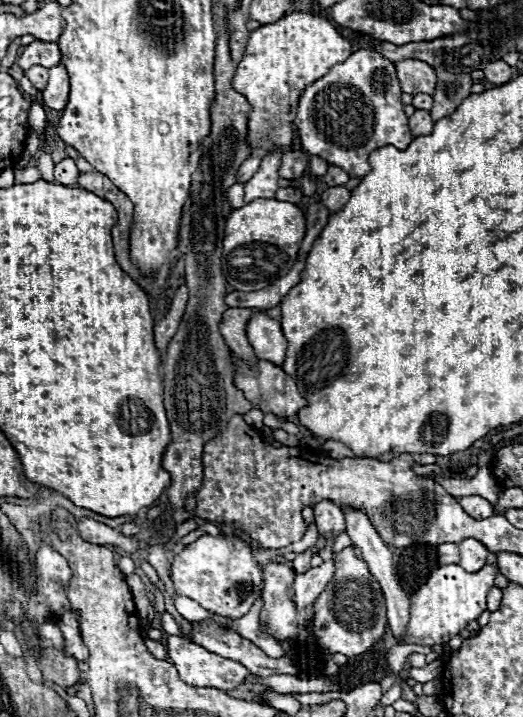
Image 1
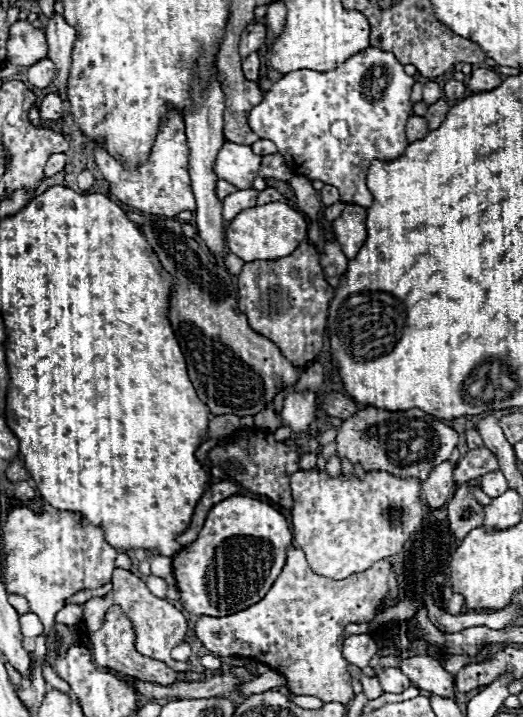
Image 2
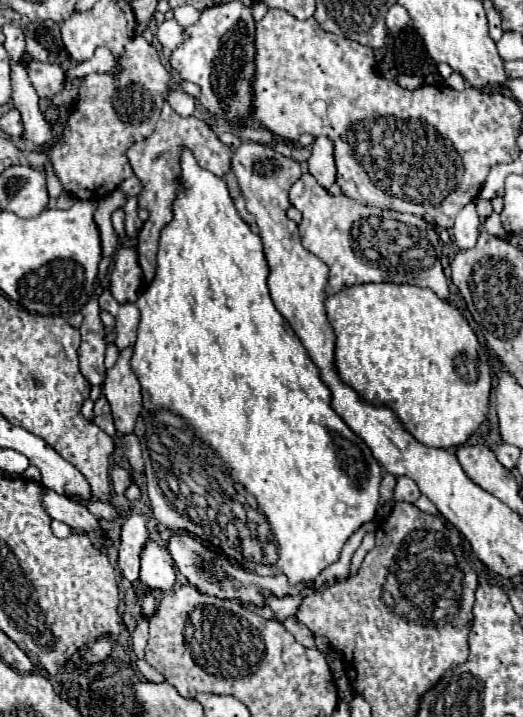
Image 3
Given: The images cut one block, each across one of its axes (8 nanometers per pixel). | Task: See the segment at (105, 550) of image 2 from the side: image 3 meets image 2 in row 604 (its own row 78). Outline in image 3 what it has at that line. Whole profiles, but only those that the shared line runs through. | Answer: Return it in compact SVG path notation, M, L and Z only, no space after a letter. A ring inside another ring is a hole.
M32 60L26 70L28 70L28 76L30 76L30 82L34 84L34 88L40 96L40 106L42 106L42 112L44 112L46 120L48 122L58 120L60 110L54 108L48 98L62 92L64 70L58 64L42 64L38 60Z

